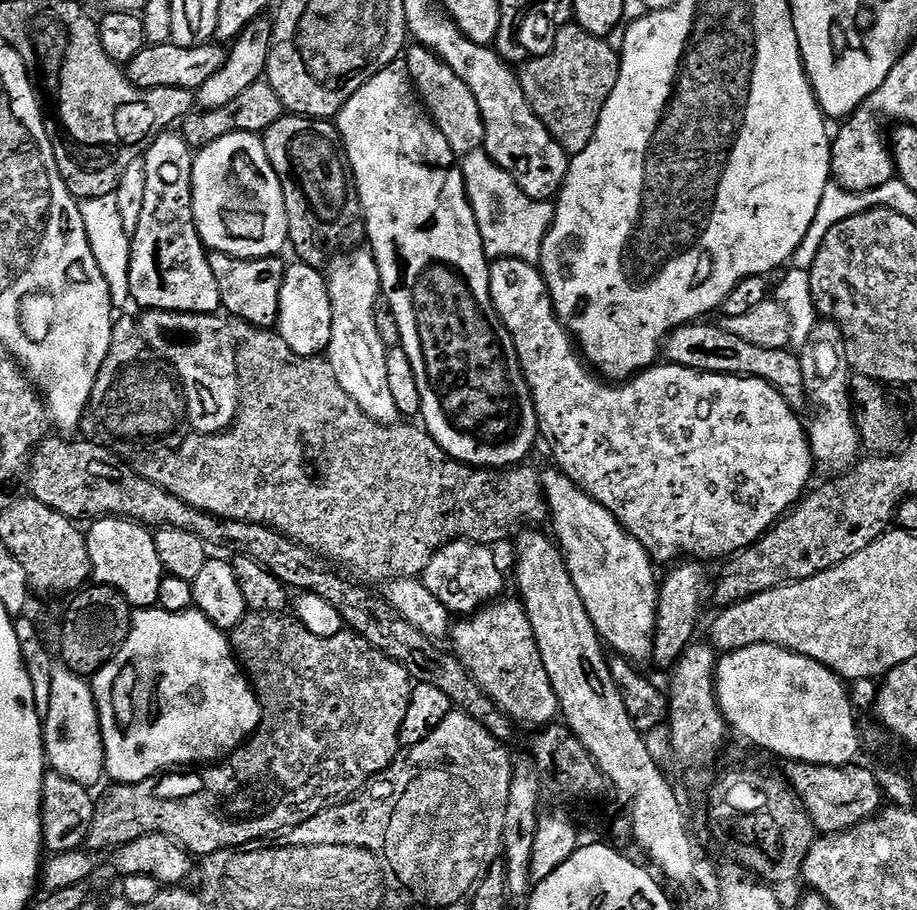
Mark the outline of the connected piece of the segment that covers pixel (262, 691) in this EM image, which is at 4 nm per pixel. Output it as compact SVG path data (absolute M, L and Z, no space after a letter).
M248 612L242 618L242 622L238 622L238 626L231 629L230 643L240 667L244 669L256 693L256 697L260 700L262 715L260 717L260 725L258 725L256 731L251 733L248 739L231 756L227 757L223 762L216 762L211 766L205 767L203 771L188 770L185 771L188 773L183 776L180 773L183 771L172 770L167 774L161 775L159 779L144 780L141 784L113 783L111 785L112 789L104 797L99 797L96 800L94 818L90 822L90 830L86 841L89 849L108 848L108 850L115 850L120 845L129 843L149 832L158 832L169 836L196 858L210 856L216 851L224 849L239 849L241 846L263 841L260 840L263 836L272 836L275 832L281 831L280 833L283 833L287 829L297 828L302 822L320 815L333 802L339 801L344 797L351 798L355 796L370 780L388 772L391 764L398 759L398 753L402 748L399 740L399 728L402 726L402 720L406 715L408 703L411 702L414 682L408 677L408 671L398 662L394 662L394 658L382 654L380 648L370 646L370 642L362 639L357 632L343 630L338 634L334 634L333 637L316 637L309 630L306 630L306 626L299 623L295 615Z

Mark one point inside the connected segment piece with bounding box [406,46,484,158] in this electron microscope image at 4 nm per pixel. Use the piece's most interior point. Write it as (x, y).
(454, 111)

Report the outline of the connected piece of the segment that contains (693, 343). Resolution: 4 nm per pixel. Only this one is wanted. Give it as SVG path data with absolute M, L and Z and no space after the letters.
M693 322L674 328L664 341L662 356L669 364L680 364L684 368L693 368L699 372L717 372L723 376L753 376L766 381L786 398L790 407L800 410L809 403L808 391L802 378L800 357L795 351L766 350L766 346L754 346L738 334L730 334L719 323Z

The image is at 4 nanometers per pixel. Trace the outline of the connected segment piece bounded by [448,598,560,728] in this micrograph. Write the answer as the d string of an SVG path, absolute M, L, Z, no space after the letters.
M517 599L490 602L473 616L455 621L449 631L451 649L479 686L515 723L547 727L559 715L557 695L538 650L533 626Z

